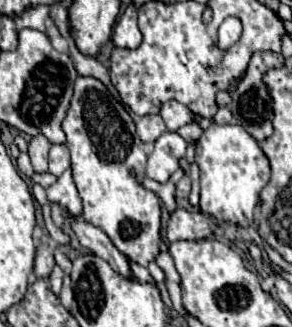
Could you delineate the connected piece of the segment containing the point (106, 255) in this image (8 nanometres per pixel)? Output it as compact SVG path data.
M70 217L70 225L72 225L74 233L78 235L80 245L86 251L94 251L94 255L106 259L106 263L110 263L110 267L114 267L114 271L118 271L118 275L126 275L126 279L136 279L132 269L130 269L128 259L110 243L110 239L106 237L104 231L100 231L98 227L86 223L80 217L78 219Z

